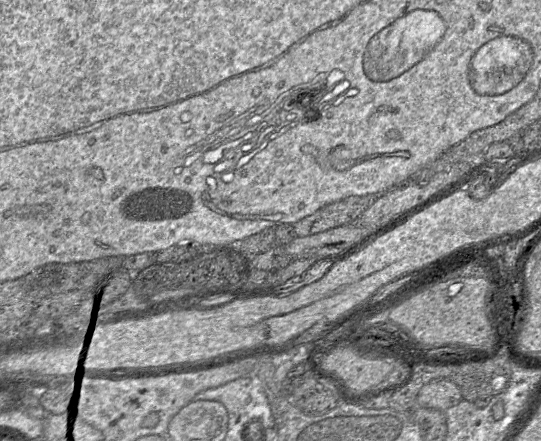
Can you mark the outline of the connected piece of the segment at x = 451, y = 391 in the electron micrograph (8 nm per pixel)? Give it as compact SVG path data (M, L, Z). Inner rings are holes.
M434 379L424 385L416 398L418 407L445 411L463 400L459 387L445 379Z

